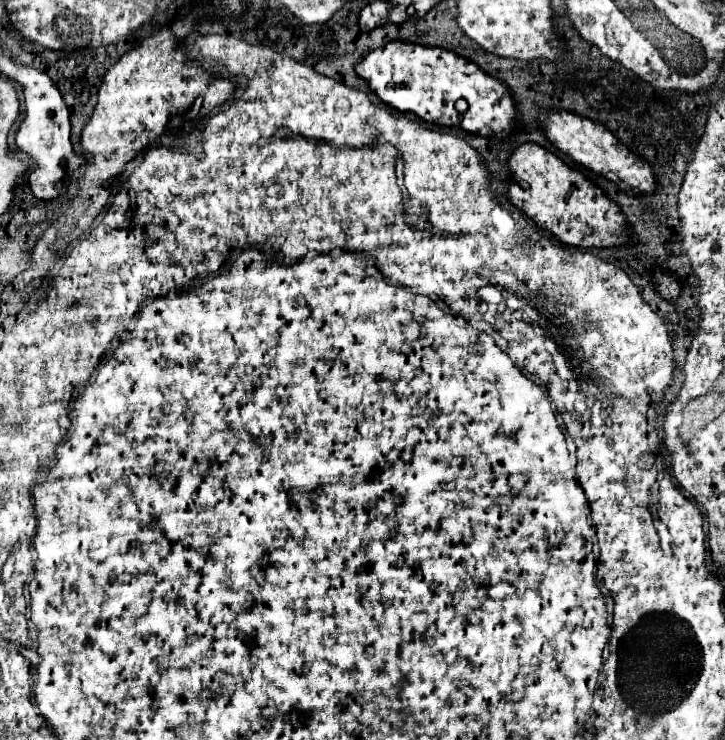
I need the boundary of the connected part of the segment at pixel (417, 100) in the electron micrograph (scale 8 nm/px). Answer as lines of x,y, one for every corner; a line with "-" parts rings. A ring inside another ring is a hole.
390,41
362,57
354,69
356,75
370,87
370,91
386,105
398,111
412,111
424,121
464,127
470,133
482,131
478,135
494,139
506,139
514,129
516,107
508,89
498,79
492,79
482,69
478,69
472,61
452,51
-
458,99
468,101
468,111
464,115
454,109

